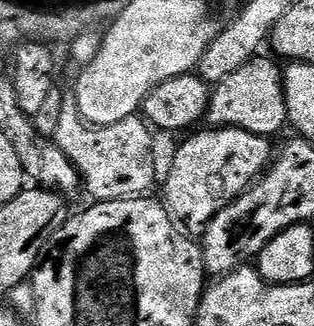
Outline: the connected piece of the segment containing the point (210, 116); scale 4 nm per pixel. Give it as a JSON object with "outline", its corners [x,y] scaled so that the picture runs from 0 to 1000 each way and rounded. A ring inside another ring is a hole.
{"outline":[[[815,175],[799,181],[780,199],[768,199],[768,212],[755,212],[755,224],[729,224],[729,236],[717,236],[697,255],[682,258],[675,285],[653,316],[653,365],[672,390],[752,390],[771,402],[790,402],[809,414],[834,414],[841,420],[876,420],[898,390],[917,387],[914,374],[914,325],[908,322],[908,285],[901,282],[901,248],[895,239],[895,206],[873,178],[838,181],[841,175]]]}

